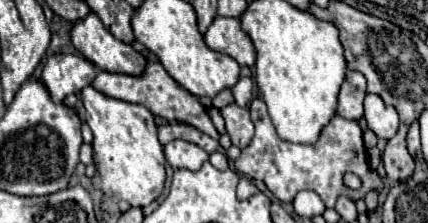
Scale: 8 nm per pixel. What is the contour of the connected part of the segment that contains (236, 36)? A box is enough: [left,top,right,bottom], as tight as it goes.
[205,16,255,66]

